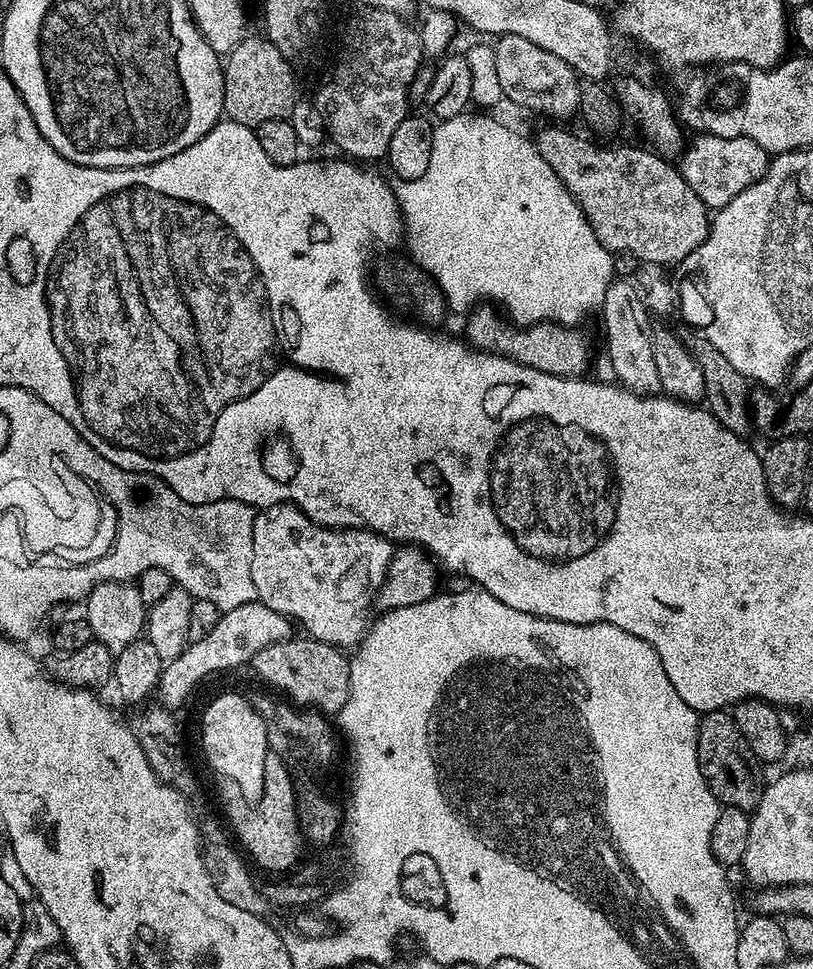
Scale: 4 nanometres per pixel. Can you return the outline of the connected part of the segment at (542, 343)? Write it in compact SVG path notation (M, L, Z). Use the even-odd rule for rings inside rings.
M477 306L467 313L466 319L468 325L465 326L463 335L467 343L482 352L494 352L498 356L516 360L519 364L525 364L534 370L569 378L583 377L587 373L584 371L587 368L589 371L593 363L594 352L588 349L588 340L575 327L562 324L517 326L505 319L492 306Z

